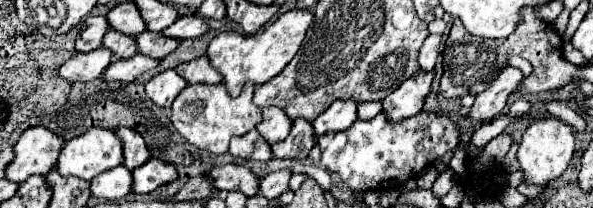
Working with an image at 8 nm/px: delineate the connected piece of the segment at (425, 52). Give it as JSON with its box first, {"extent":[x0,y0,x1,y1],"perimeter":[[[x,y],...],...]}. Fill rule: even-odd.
{"extent":[418,35,440,71],"perimeter":[[[428,35],[428,39],[424,41],[424,45],[420,49],[420,57],[418,57],[422,71],[434,69],[436,57],[438,57],[438,45],[440,45],[440,35]]]}

